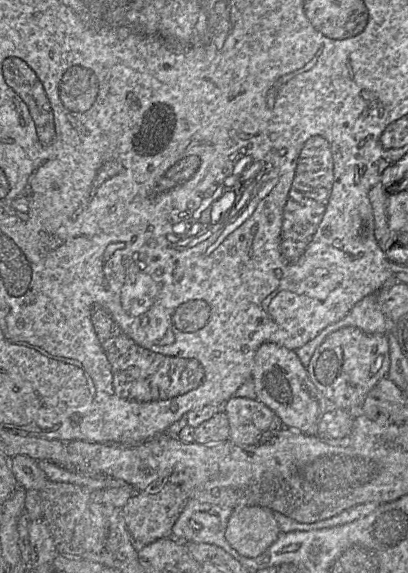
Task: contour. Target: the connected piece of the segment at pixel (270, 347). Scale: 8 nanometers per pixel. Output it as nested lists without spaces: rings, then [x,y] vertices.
[[[275,343],[262,344],[255,353],[251,381],[257,400],[271,409],[284,427],[307,435],[317,435],[319,419],[331,404],[310,380],[307,369],[294,350]]]

